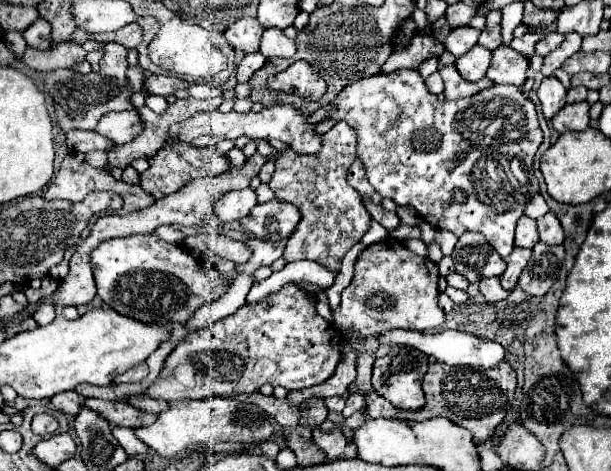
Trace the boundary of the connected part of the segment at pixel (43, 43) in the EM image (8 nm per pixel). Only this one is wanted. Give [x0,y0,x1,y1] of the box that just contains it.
[23,17,51,49]

